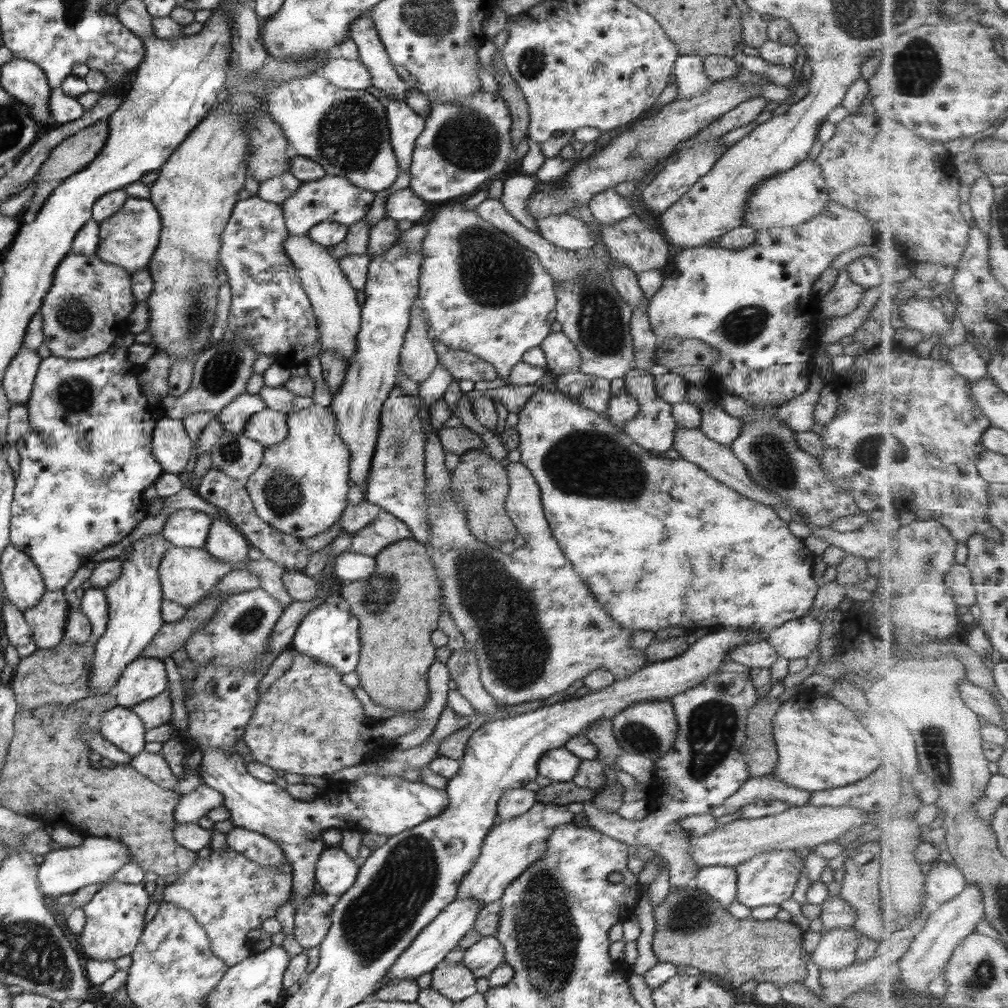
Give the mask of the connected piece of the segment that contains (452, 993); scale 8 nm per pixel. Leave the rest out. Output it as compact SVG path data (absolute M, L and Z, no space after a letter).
M441 961L432 970L430 987L451 1002L459 1002L472 994L475 989L475 977L462 962Z

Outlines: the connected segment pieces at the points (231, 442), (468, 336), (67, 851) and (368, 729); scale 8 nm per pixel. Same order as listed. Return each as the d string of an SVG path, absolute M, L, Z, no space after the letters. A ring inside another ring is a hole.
M224 431L208 452L212 466L232 478L245 483L259 466L264 446L240 434Z
M445 203L444 207L438 208L433 219L427 222L425 238L421 240L421 269L418 279L418 294L420 308L426 318L426 322L430 328L430 332L434 338L441 342L442 345L449 346L457 350L474 354L488 362L496 372L496 376L501 378L503 383L509 384L506 378L509 376L510 370L516 362L521 361L522 354L529 349L539 347L541 341L550 334L549 326L555 321L555 303L554 286L551 277L537 262L537 256L527 251L517 244L515 240L509 238L504 232L497 230L477 214L472 211L461 209L461 204L449 205Z
M87 835L76 847L51 850L45 854L37 871L37 884L45 898L56 900L61 894L71 894L77 889L105 883L128 864L128 850L119 841Z
M296 652L291 666L256 700L244 726L242 740L253 761L265 764L273 771L281 770L286 773L286 777L307 775L329 781L329 777L341 768L358 766L379 757L383 752L389 753L393 748L393 740L407 732L411 733L419 723L417 717L408 713L393 714L389 720L369 718L351 689L341 682L341 674L307 654Z

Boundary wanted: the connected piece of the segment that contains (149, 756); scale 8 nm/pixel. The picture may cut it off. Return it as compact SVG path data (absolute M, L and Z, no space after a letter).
M142 751L131 757L130 765L141 776L149 778L149 782L153 782L153 784L157 784L161 788L171 791L178 785L178 780L171 773L160 752L147 753Z

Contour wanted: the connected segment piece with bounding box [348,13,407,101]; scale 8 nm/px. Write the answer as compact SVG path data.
M370 13L360 14L352 23L349 23L348 33L349 38L357 45L358 59L370 72L372 86L381 90L383 94L381 99L403 101L407 88L389 62L382 42L374 29Z

